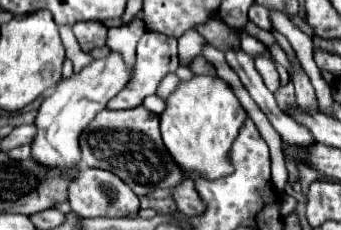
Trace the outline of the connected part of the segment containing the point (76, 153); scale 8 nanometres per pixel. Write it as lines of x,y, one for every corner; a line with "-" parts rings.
111,52
107,58
93,60
91,66
87,66
83,72
73,74
67,80
61,80
53,94
49,94
37,112
35,128
37,134
31,142
31,158
41,162
43,166
57,168
57,170
77,170
81,162
81,148
79,148
79,136
89,126
89,122
97,116
101,108
129,82
133,74
133,68
129,68
117,52

